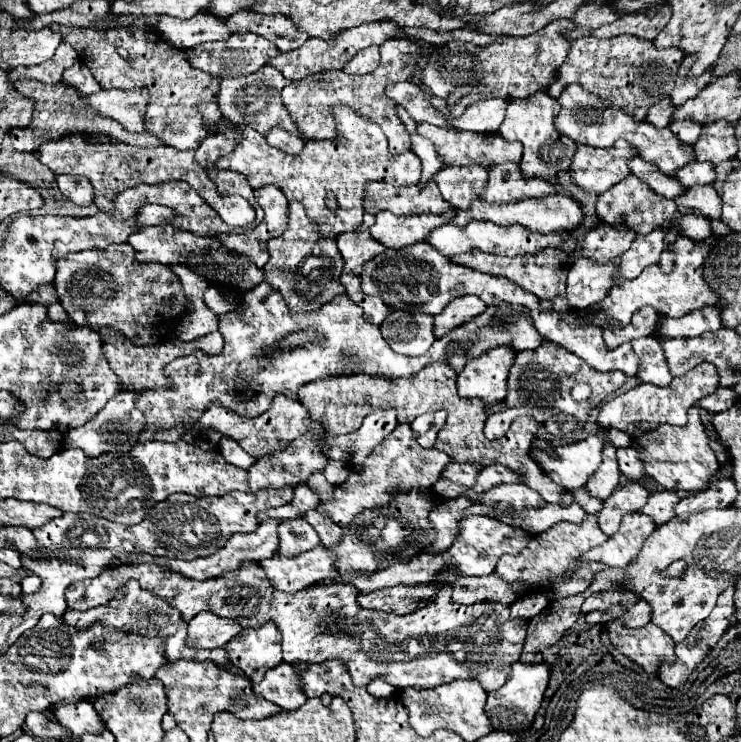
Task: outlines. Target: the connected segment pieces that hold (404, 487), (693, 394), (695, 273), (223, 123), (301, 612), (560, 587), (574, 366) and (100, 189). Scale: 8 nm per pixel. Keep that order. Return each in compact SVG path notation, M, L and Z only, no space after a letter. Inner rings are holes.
M397 425L395 431L387 437L387 443L383 441L379 449L381 449L379 453L381 459L387 463L387 471L373 471L371 465L367 465L367 467L361 467L357 473L357 467L355 467L349 479L343 485L335 487L333 497L317 507L319 513L323 513L327 519L337 523L339 527L347 527L365 509L373 509L387 503L387 491L411 491L411 487L431 487L439 479L445 465L451 461L445 453L437 449L423 449L417 443L417 437L411 425Z
M701 363L699 367L691 369L687 375L673 379L671 385L667 385L667 387L641 383L639 387L633 387L625 395L611 399L609 403L603 405L603 409L599 413L599 425L617 427L617 429L629 433L631 437L639 437L645 431L651 431L663 423L683 425L683 423L687 423L687 409L693 407L695 403L699 403L703 397L715 393L717 387L719 387L717 367L713 363Z
M681 237L673 245L667 245L667 249L675 255L675 269L671 275L663 275L659 271L659 265L651 265L637 279L623 281L621 285L613 287L601 303L597 303L595 307L589 307L587 311L581 311L581 315L589 315L591 323L603 327L603 323L607 319L613 319L619 325L627 325L631 321L631 315L645 305L651 305L659 313L663 313L667 317L677 317L677 319L695 309L701 309L705 305L721 305L723 299L703 279L703 263L711 251L711 245L705 241L699 243L689 237Z
M333 107L335 121L339 133L343 137L333 141L307 141L299 155L289 155L271 147L261 133L251 127L239 127L229 123L229 119L221 119L215 131L237 129L243 137L231 155L225 155L217 161L219 169L231 169L243 173L253 189L263 185L279 187L289 201L299 201L305 207L305 213L311 223L319 225L319 235L339 237L341 233L355 231L363 221L363 191L369 181L383 181L395 187L417 185L421 177L421 161L413 151L403 155L391 155L387 149L387 139L379 127L367 123L367 119L359 119L355 111L349 107ZM327 193L335 193L339 207L331 211L325 205Z
M255 561L241 563L239 569L227 571L207 581L189 579L157 563L121 565L103 571L101 585L71 583L65 592L67 605L75 611L87 611L91 607L105 605L117 595L119 587L125 587L129 579L139 581L143 589L179 609L185 621L191 621L195 613L203 609L213 611L217 617L235 619L243 629L257 628L273 621L281 633L282 658L285 663L321 663L327 659L339 659L349 671L355 687L367 687L375 677L381 677L399 689L433 689L457 679L477 679L487 693L497 691L507 683L511 665L519 661L527 635L527 621L511 619L507 605L495 601L457 605L451 601L451 587L443 587L435 601L427 603L415 613L397 617L381 611L361 609L355 603L355 587L351 587L351 583L319 585L301 593L277 591L271 587L271 583L267 583L263 567ZM489 615L493 615L493 653L477 653L475 641L471 635L467 639L461 629L471 627L479 621L479 617L485 619Z
M587 515L585 521L581 523L559 523L555 527L551 527L551 531L539 533L531 539L531 543L525 547L525 551L521 551L519 555L501 555L497 561L495 571L507 579L509 583L513 581L523 581L527 585L533 587L541 587L541 589L549 589L553 593L545 593L549 599L563 599L569 597L573 593L579 593L577 583L579 581L593 581L593 577L605 569L601 565L581 565L581 567L573 567L573 563L589 549L605 543L609 537L599 529L597 517L595 515ZM571 569L571 575L569 575Z
M543 341L535 351L521 351L517 353L517 359L511 367L509 373L509 389L505 403L507 407L517 407L517 405L527 405L527 407L541 407L541 409L557 409L557 413L545 423L545 429L557 437L567 435L569 431L581 429L591 411L611 393L615 393L623 383L627 375L623 371L611 371L611 373L599 373L591 365L587 365L583 359L577 355L563 351L561 347L553 347L553 343ZM577 383L587 383L593 389L593 395L585 401L575 401L571 397L571 389Z
M69 135L63 137L59 141L49 141L45 145L41 145L39 149L39 161L43 165L47 165L53 173L65 173L65 175L83 175L87 177L93 187L95 187L95 201L97 207L101 211L115 211L115 197L129 189L135 187L139 183L165 183L165 181L179 180L189 183L191 187L195 187L195 191L199 191L199 195L209 203L209 207L213 207L217 211L217 215L231 227L245 227L249 223L253 223L255 219L255 209L239 195L225 195L221 197L217 193L215 183L207 177L207 173L203 171L203 167L199 167L193 161L195 151L179 151L175 147L131 147L112 139L106 142L89 141L85 135Z

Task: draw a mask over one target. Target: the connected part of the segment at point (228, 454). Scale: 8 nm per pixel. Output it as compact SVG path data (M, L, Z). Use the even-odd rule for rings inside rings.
M223 437L221 445L219 445L219 451L221 451L221 455L225 457L227 463L231 463L231 465L235 465L239 469L249 469L255 463L255 459L247 451L243 451L239 447L239 443L235 443L233 439Z

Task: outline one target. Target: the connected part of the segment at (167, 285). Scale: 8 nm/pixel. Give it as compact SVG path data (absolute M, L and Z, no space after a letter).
M127 243L105 249L87 249L65 255L57 263L55 291L69 319L95 331L109 327L121 331L131 343L159 345L173 337L173 329L185 313L187 297L179 277L169 265L141 263Z

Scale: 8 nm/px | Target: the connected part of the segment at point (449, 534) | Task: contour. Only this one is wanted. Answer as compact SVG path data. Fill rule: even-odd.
M455 497L455 499L447 499L441 505L437 505L435 511L431 511L431 521L435 525L437 531L437 541L427 547L427 551L447 551L457 533L459 533L459 521L463 517L463 511L467 507L471 507L473 501L469 501L467 497Z

